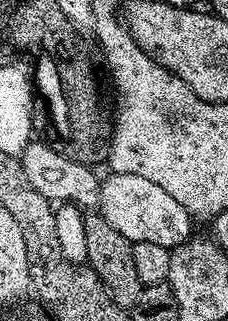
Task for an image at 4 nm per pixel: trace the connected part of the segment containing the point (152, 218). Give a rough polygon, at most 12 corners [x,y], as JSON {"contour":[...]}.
{"contour":[[103,176],[98,211],[131,244],[171,249],[193,215],[162,185]]}

